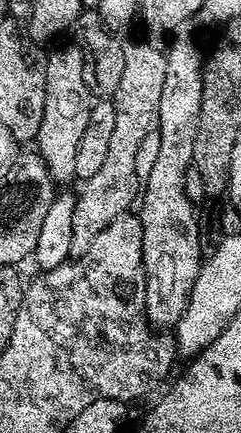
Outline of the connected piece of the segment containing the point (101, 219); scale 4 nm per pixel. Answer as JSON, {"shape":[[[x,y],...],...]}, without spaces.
{"shape":[[[130,46],[124,49],[125,68],[121,72],[121,84],[117,84],[117,92],[113,96],[117,117],[113,120],[113,137],[109,140],[109,152],[94,176],[89,176],[82,183],[83,191],[78,191],[73,212],[73,230],[71,232],[71,253],[78,256],[85,253],[93,244],[93,240],[117,216],[128,213],[136,205],[137,195],[141,190],[141,179],[137,176],[137,148],[141,148],[152,137],[159,121],[159,105],[161,104],[161,88],[165,81],[166,53],[160,50],[146,50],[143,46]]]}

